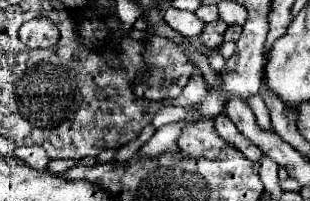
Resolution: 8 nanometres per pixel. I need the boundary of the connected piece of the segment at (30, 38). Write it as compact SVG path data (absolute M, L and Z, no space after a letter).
M38 16L22 24L20 40L28 48L52 48L60 40L60 30L50 18Z

